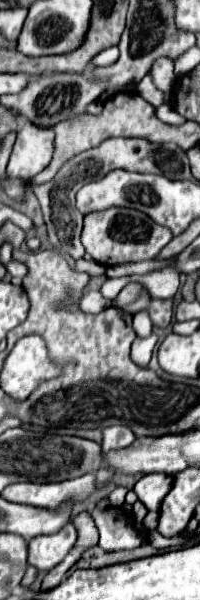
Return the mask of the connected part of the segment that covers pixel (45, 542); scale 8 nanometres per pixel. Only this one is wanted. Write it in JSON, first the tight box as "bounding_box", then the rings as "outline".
{"bounding_box":[27,523,77,571],"outline":[[[67,523],[61,531],[51,535],[39,535],[29,541],[29,557],[27,561],[39,571],[51,571],[55,565],[63,561],[63,557],[73,549],[77,541],[77,531],[71,523]]]}

